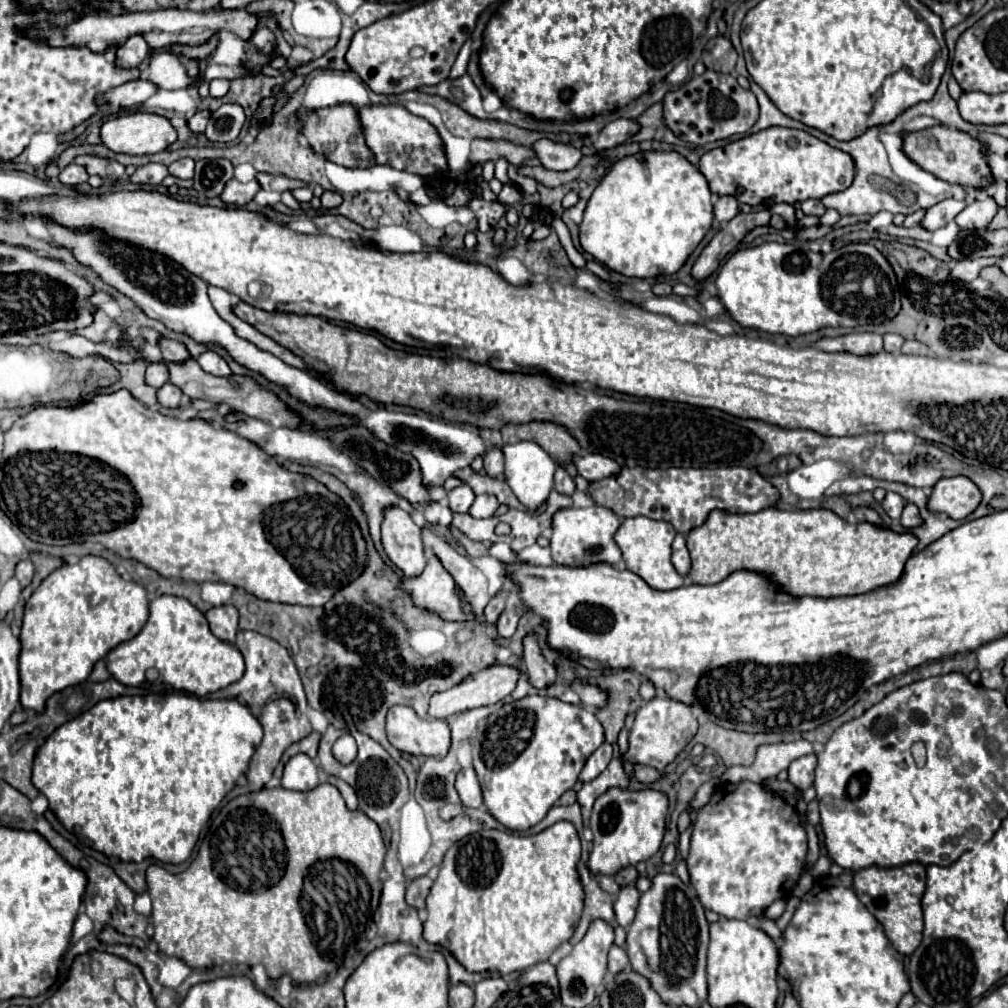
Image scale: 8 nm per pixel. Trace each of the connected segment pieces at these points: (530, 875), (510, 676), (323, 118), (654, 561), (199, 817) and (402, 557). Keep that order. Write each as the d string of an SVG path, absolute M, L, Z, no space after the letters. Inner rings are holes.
M559 821L547 829L543 829L541 833L537 835L513 835L513 833L505 833L505 831L497 831L497 829L491 829L491 831L479 831L479 833L473 833L473 835L467 835L463 837L461 841L457 841L447 853L445 853L445 859L441 863L441 871L439 871L439 877L435 879L431 891L429 891L429 897L427 897L427 921L423 923L423 939L431 945L441 945L445 947L447 951L451 951L451 955L471 973L483 973L483 971L489 971L489 973L499 973L499 975L507 975L507 973L513 973L513 971L523 971L535 963L541 963L541 961L547 961L549 955L565 941L571 939L575 927L577 927L577 921L581 917L581 911L583 911L583 889L579 885L579 877L577 877L577 861L581 857L581 843L579 843L579 835L577 835L577 829L569 823L569 821Z
M493 665L487 667L475 675L469 675L465 681L461 681L459 685L441 691L441 693L433 693L433 697L429 699L429 719L447 719L451 715L469 711L469 709L477 709L477 707L485 707L485 705L495 705L497 701L505 699L517 683L517 671L513 667L503 667L503 665Z
M339 105L339 107L327 107L327 109L319 109L313 113L299 113L301 121L305 121L303 125L303 135L307 137L307 141L311 143L315 153L321 153L325 159L341 165L341 167L373 167L375 157L373 151L367 147L365 143L365 133L359 121L359 113L351 107L351 105Z
M631 517L625 519L615 533L615 543L623 553L623 561L627 561L627 569L637 573L649 587L657 591L671 591L685 585L685 579L675 571L671 563L671 543L675 537L675 529L671 523L655 521L649 517Z
M183 693L105 699L61 725L45 741L35 755L31 781L49 799L49 809L61 825L69 833L79 831L103 855L135 863L153 857L179 865L191 857L203 825L245 773L259 743L261 723L235 699L201 699Z
M391 507L381 525L381 543L385 555L405 577L417 577L427 565L421 543L421 527L413 521L409 507Z

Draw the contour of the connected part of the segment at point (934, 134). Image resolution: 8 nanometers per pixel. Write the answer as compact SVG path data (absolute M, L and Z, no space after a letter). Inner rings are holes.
M939 125L939 127L929 127L923 131L907 133L903 151L919 167L923 167L925 171L937 175L939 179L943 179L947 183L973 187L973 189L983 189L993 183L993 173L987 163L987 153L985 153L983 143L959 129Z

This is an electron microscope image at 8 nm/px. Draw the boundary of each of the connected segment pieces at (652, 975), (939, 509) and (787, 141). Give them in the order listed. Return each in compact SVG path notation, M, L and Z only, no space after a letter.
M659 873L653 877L653 885L639 899L637 917L629 925L627 931L627 955L631 961L631 969L649 977L649 983L659 993L661 1001L669 1007L701 1007L707 1001L707 975L705 975L705 959L709 945L709 923L705 919L705 909L691 885L685 885L675 873Z
M967 477L939 479L927 501L927 509L933 513L945 513L951 519L965 519L977 509L981 491Z
M769 127L755 135L747 135L739 141L727 143L725 147L717 147L707 151L699 161L699 171L705 175L711 193L715 195L731 195L739 203L747 203L751 207L757 205L771 205L771 203L789 203L795 205L797 201L807 199L821 199L829 193L843 191L853 181L853 159L839 151L829 147L827 143L819 141L817 137L809 135L807 131L799 129L785 129L785 127Z

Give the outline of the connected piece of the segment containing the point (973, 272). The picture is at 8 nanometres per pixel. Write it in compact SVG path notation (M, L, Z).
M981 257L981 259L965 259L965 261L959 261L951 267L951 277L957 279L957 281L963 281L963 283L969 283L973 279L979 277L979 271L983 267L989 267L989 265L995 265L999 259L997 257Z

